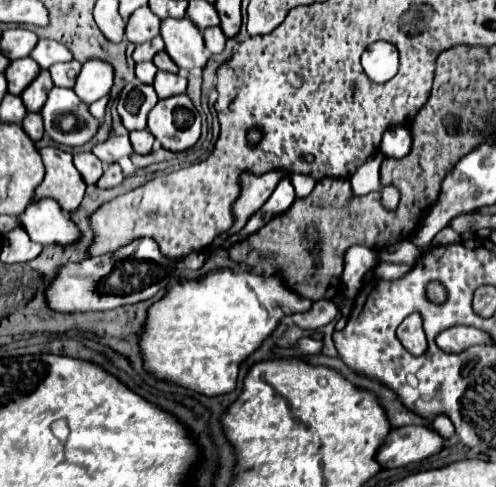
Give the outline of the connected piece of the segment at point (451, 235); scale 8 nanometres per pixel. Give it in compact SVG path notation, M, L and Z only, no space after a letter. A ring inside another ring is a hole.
M450 223L441 230L433 239L432 245L439 246L439 245L449 245L453 243L462 242L461 235L457 234L450 226Z

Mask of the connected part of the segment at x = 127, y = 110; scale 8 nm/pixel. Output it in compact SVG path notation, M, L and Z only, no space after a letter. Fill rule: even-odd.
M137 78L129 82L117 100L117 112L121 122L127 130L145 130L147 114L151 112L153 104L157 104L157 94L153 86L139 82Z

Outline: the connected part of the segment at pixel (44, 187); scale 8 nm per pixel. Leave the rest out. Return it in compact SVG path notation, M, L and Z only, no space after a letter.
M55 146L39 150L45 164L45 178L35 190L35 198L53 198L65 212L73 212L85 194L85 182L73 166L73 156Z

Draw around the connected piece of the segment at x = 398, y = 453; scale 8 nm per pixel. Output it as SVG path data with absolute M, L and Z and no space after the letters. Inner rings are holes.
M401 426L391 428L387 440L375 452L375 460L383 468L401 468L437 454L445 440L429 426Z

